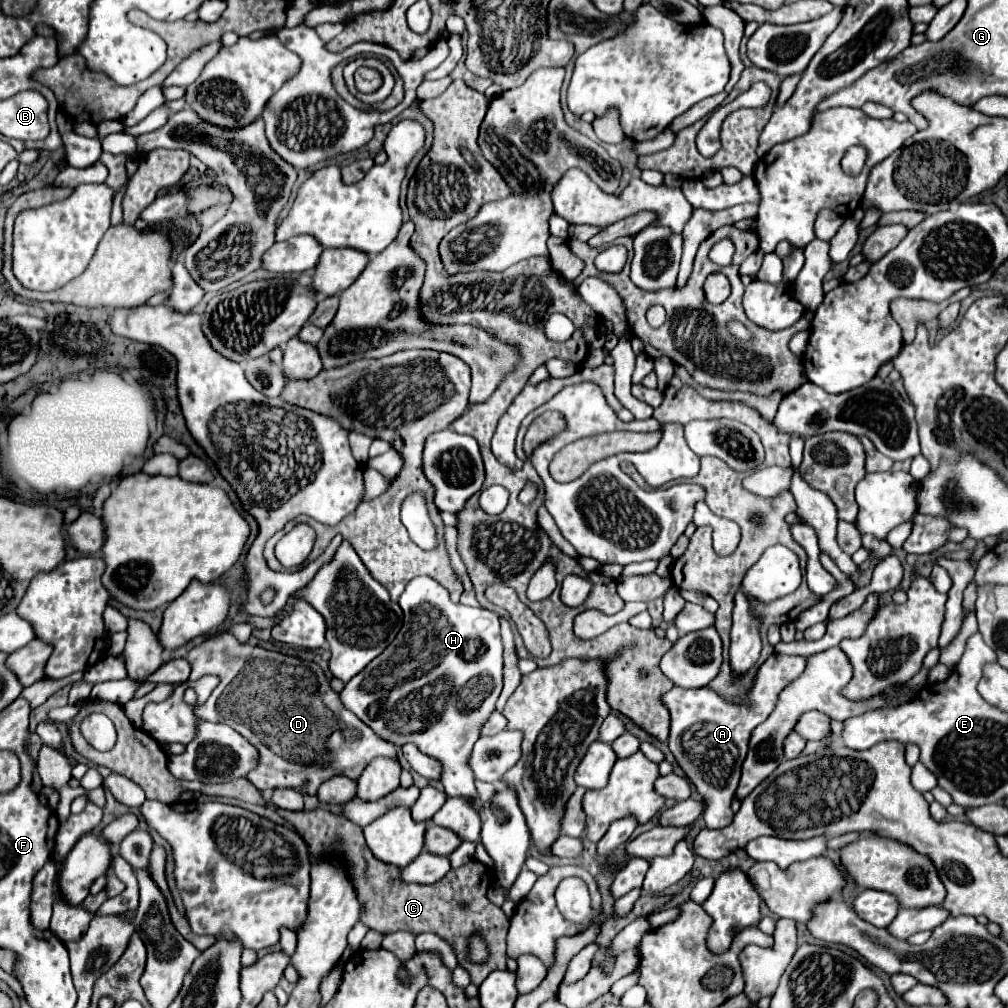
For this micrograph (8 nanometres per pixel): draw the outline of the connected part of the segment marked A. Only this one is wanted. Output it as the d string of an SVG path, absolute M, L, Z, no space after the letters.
M782 653L770 655L758 669L756 685L748 697L752 703L750 707L732 705L706 687L700 689L672 687L668 693L664 693L662 703L672 715L668 747L676 757L678 765L682 767L682 771L686 773L686 777L694 783L696 791L700 793L706 805L704 819L708 829L720 829L732 821L734 813L730 809L730 801L740 781L740 769L748 751L752 729L756 729L756 725L768 719L772 709L776 707L780 691L796 677L800 677L804 667L806 667L804 657L790 657Z

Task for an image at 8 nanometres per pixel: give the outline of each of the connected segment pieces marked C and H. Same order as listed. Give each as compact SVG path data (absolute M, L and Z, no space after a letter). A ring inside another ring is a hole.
M278 809L278 811L284 819L288 819L294 825L294 829L310 845L312 861L326 855L328 849L330 849L330 855L346 855L346 861L350 863L352 879L356 883L366 927L382 935L394 933L394 931L410 931L412 935L436 933L438 937L444 937L444 941L448 941L454 947L460 967L464 967L470 973L470 979L474 985L480 985L492 971L506 969L506 931L508 931L510 919L504 917L504 911L492 905L486 897L488 887L492 883L492 873L486 865L472 859L460 869L452 869L438 883L406 885L406 883L400 883L400 877L398 877L400 869L378 861L366 847L362 829L356 823L348 821L346 817L334 815L324 809L316 809L316 811ZM472 933L482 933L492 949L492 957L488 957L484 965L474 965L472 961L468 961L466 941L468 941L468 935Z
M430 577L412 579L400 595L400 607L404 609L404 623L396 639L364 669L344 685L340 701L358 719L362 719L378 737L402 747L406 743L418 745L418 749L430 757L436 757L444 765L442 785L448 797L468 797L476 811L482 813L482 801L474 787L474 775L468 767L468 757L474 743L480 739L480 725L488 721L488 713L496 709L496 701L502 691L502 641L500 619L496 613L452 603L448 591ZM444 679L444 689L434 689L436 681Z

